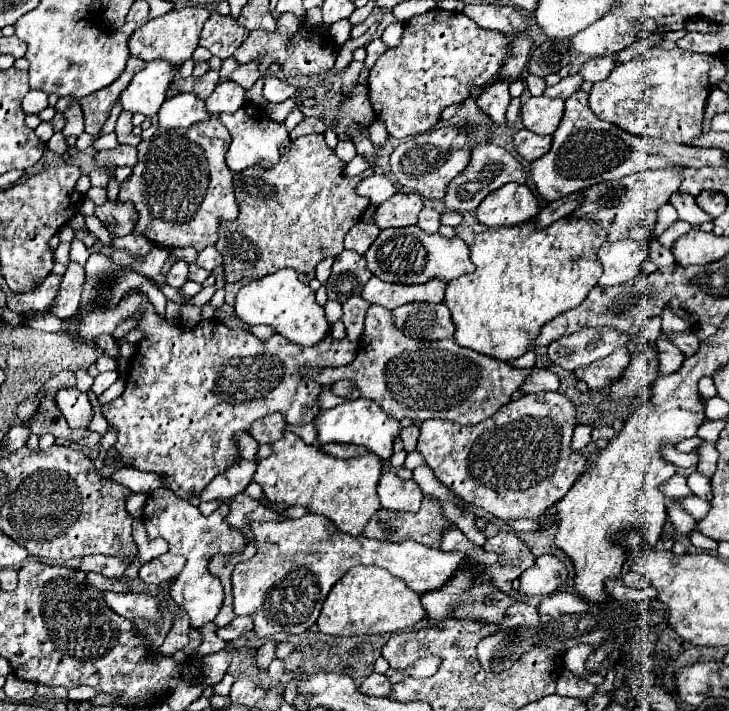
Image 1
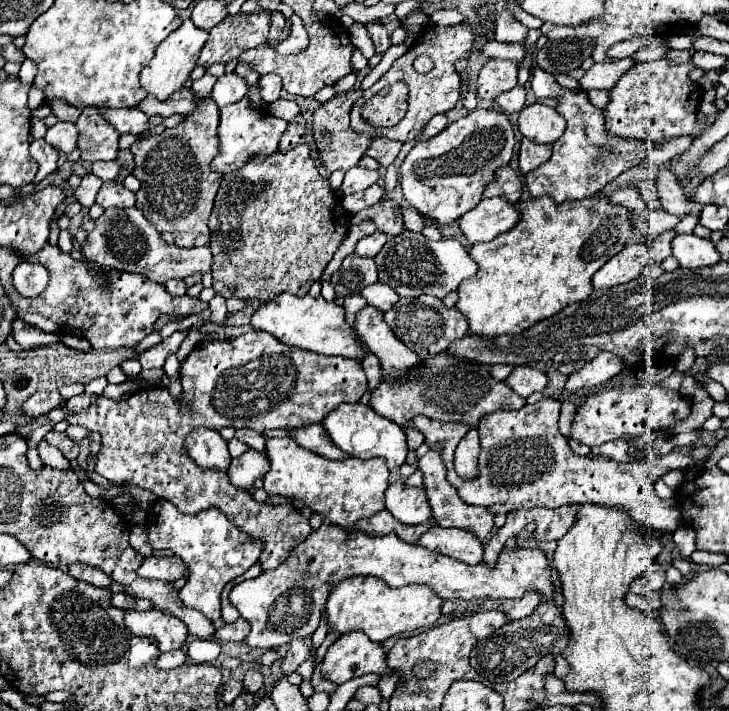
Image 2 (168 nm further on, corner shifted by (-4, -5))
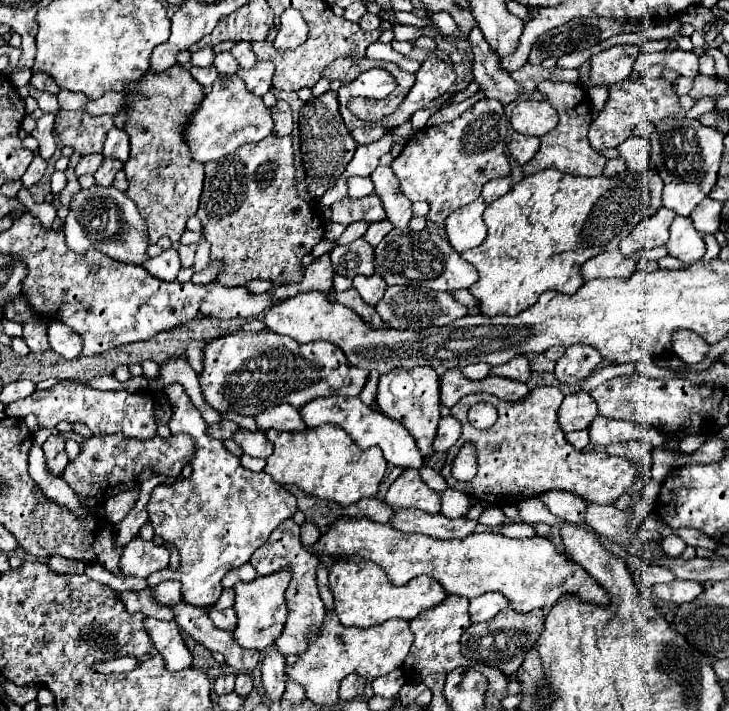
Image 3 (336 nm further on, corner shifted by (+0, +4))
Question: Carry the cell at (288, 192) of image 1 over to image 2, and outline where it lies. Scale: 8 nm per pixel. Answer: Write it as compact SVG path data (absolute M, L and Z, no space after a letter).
M299 144L287 154L275 152L269 158L251 158L241 170L223 176L209 218L215 292L223 298L257 298L261 302L271 300L279 292L293 292L297 296L307 294L347 236L349 220L351 214L341 206L341 196L331 190L329 178L321 174L307 144Z

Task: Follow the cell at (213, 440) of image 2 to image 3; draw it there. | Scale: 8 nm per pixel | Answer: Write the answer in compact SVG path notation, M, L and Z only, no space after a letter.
M169 383L165 395L171 403L173 415L169 429L173 433L187 433L193 437L197 451L191 461L193 475L177 481L173 487L157 485L147 503L149 521L155 535L161 535L167 543L173 543L179 551L179 569L163 569L147 577L147 585L155 587L163 581L177 579L181 583L181 595L189 605L209 607L215 605L223 587L221 579L229 569L249 563L253 551L261 547L269 535L297 511L295 497L275 483L267 473L253 473L241 467L239 457L231 455L221 441L205 437L205 421L201 413L189 401L183 385Z

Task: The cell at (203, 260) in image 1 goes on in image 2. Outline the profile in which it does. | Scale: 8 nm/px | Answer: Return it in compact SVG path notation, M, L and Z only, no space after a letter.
M109 208L95 222L97 222L97 228L89 234L89 242L83 244L83 256L87 260L97 262L103 268L143 274L157 284L165 284L171 278L187 278L191 274L211 272L213 256L209 246L185 248L185 250L175 244L167 246L161 240L159 232L153 228L153 224L147 222L141 210L137 208L129 208L129 210Z

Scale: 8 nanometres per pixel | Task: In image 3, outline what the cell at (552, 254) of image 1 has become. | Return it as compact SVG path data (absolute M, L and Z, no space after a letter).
M647 167L645 173L633 173L625 169L613 177L581 177L567 175L557 169L545 169L523 177L505 197L487 207L483 215L487 225L487 239L479 247L461 253L461 257L479 271L479 281L469 291L479 301L481 313L517 315L533 305L547 289L573 295L583 285L579 273L581 265L607 249L617 249L619 241L625 239L637 223L661 209L661 193L663 181L651 167Z

